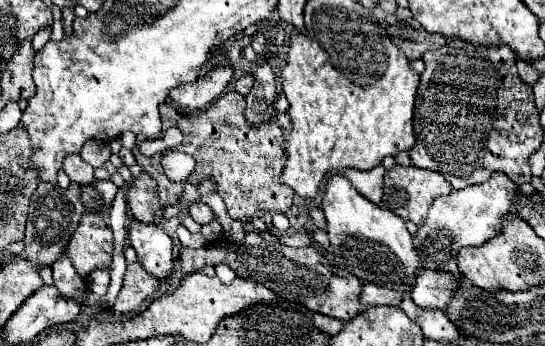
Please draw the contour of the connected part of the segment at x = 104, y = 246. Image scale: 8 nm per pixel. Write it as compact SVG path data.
M85 212L75 234L69 238L63 256L71 258L77 274L87 278L87 274L97 266L111 266L113 234L103 222L101 214Z

